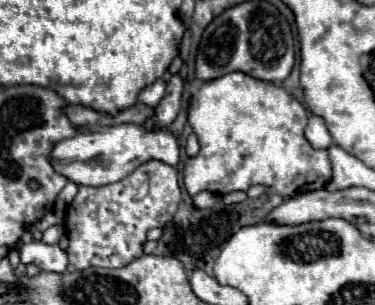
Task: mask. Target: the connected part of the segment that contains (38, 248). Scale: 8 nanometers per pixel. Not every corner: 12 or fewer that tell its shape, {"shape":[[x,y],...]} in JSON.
{"shape":[[36,240],[22,244],[20,262],[47,272],[65,272],[67,254]]}

